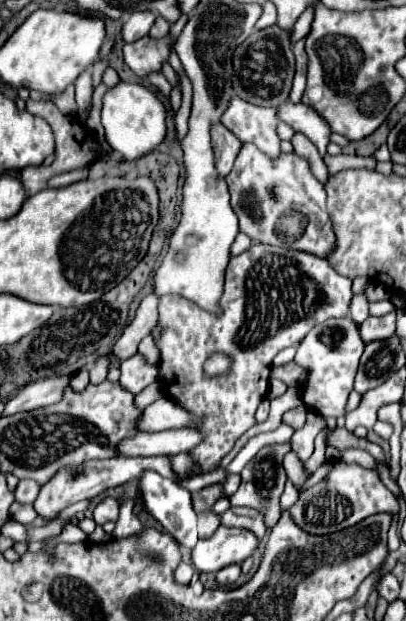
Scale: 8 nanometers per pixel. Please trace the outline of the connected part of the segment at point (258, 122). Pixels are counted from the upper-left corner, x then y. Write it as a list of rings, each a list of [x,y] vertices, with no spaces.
[[[234,96],[220,122],[240,142],[254,142],[270,158],[280,156],[280,136],[276,132],[278,108],[260,108]]]

